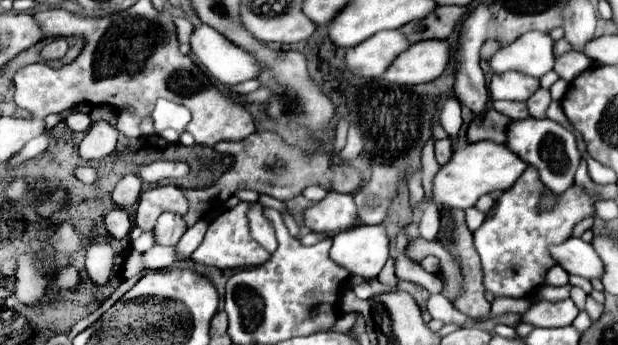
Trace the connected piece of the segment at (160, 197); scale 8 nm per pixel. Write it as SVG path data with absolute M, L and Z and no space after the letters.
M177 186L151 188L151 190L143 192L139 198L135 224L147 232L155 226L159 214L177 212L183 216L187 212L187 208L189 208L189 202L181 188L177 188Z

